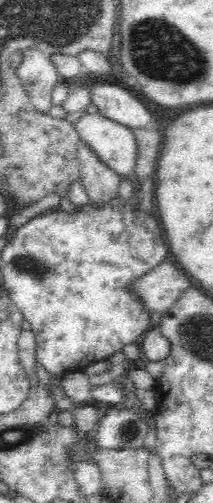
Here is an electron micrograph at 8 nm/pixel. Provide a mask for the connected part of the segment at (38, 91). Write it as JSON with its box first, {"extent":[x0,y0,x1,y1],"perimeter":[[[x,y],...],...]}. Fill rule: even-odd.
{"extent":[16,48,59,115],"perimeter":[[[27,48],[23,50],[24,57],[20,65],[16,68],[17,75],[29,94],[29,99],[33,109],[49,115],[54,107],[51,101],[53,89],[59,83],[57,73],[50,55],[41,52],[39,48]]]}

